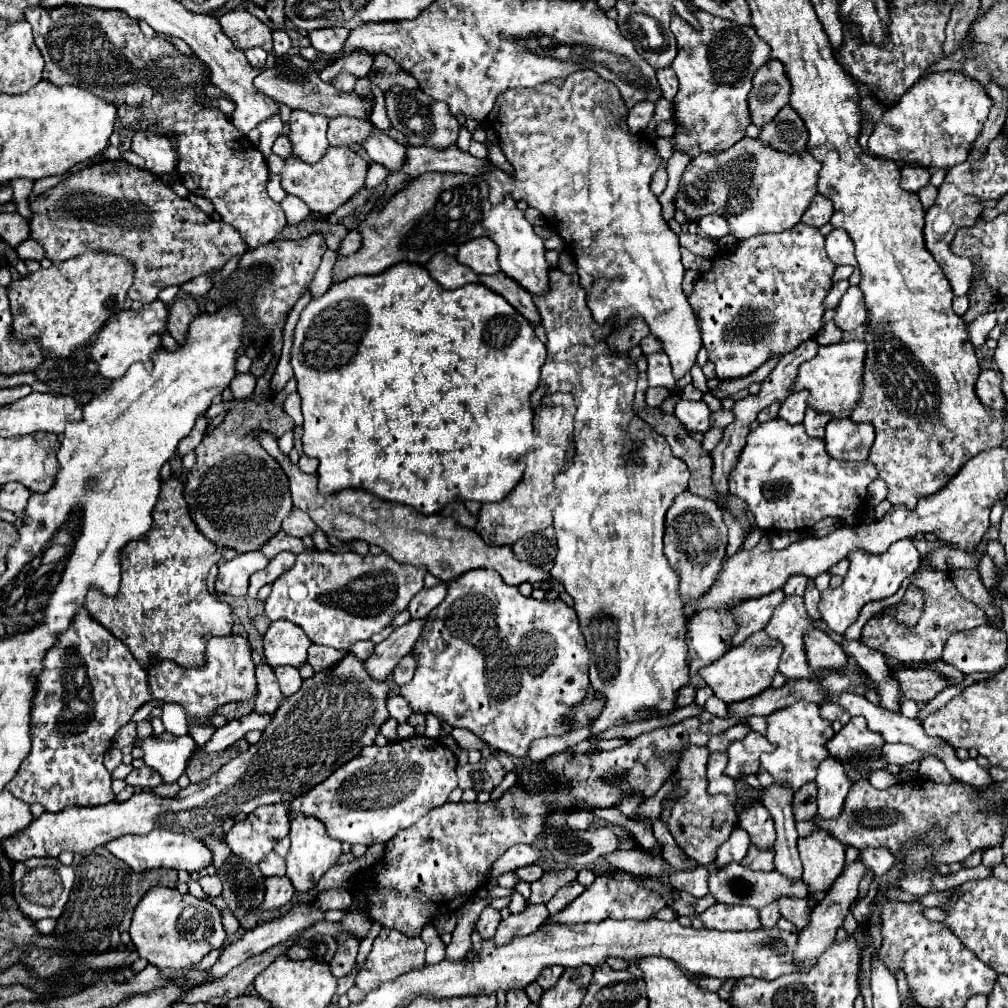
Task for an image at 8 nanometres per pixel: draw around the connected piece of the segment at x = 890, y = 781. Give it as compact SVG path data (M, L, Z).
M879 770L879 772L873 772L873 776L869 778L869 782L875 788L889 788L889 786L897 784L899 778L897 778L897 774L889 774L887 770Z

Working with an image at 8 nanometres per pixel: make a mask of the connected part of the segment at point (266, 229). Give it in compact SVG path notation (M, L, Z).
M29 6L25 10L25 20L31 24L35 44L45 58L43 80L55 86L75 84L93 92L101 100L117 104L121 122L131 130L153 130L159 134L177 132L177 168L189 192L209 198L215 204L215 210L221 216L221 220L239 230L241 238L249 248L257 248L277 238L287 220L283 208L277 202L273 202L265 190L269 170L263 154L257 148L253 148L253 144L241 132L237 132L237 128L231 124L231 120L227 120L225 114L195 104L197 96L205 96L201 78L203 68L199 60L185 58L177 52L175 46L167 44L165 40L145 38L139 28L139 22L131 16L125 16L125 12L105 12L81 6L63 6L47 12L41 6Z

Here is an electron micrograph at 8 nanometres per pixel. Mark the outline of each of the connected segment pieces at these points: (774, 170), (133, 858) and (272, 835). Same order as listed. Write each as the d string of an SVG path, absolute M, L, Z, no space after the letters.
M741 138L735 146L727 148L725 152L697 156L689 162L689 166L683 172L677 196L675 196L675 208L681 210L687 216L687 220L701 220L707 214L723 216L729 224L731 234L737 240L747 240L757 234L783 232L799 224L805 208L809 208L813 196L817 194L819 170L821 170L821 164L813 156L809 156L809 152L789 156L753 138Z
M157 830L147 836L121 836L113 842L107 844L109 852L113 852L119 860L129 864L135 872L145 872L153 868L173 868L173 870L185 870L189 874L203 870L211 862L211 852L199 838L175 834L175 832L165 832Z
M285 804L257 808L243 822L235 822L227 832L225 842L233 854L257 864L275 842L289 834L289 812Z

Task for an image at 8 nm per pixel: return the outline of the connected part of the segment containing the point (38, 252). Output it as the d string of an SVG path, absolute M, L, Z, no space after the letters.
M25 240L25 242L21 242L21 244L17 244L17 248L15 248L15 252L17 252L17 256L19 256L19 260L23 260L23 262L27 262L27 260L41 260L43 258L43 248L35 242L35 240Z

